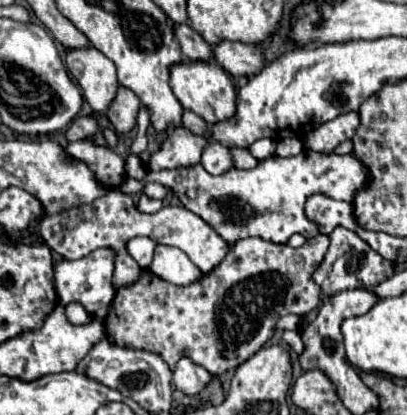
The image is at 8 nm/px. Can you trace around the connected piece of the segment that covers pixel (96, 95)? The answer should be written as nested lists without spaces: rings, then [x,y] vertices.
[[[88,45],[82,49],[66,49],[66,69],[70,69],[70,75],[94,113],[106,115],[118,87],[114,63],[102,51]]]

